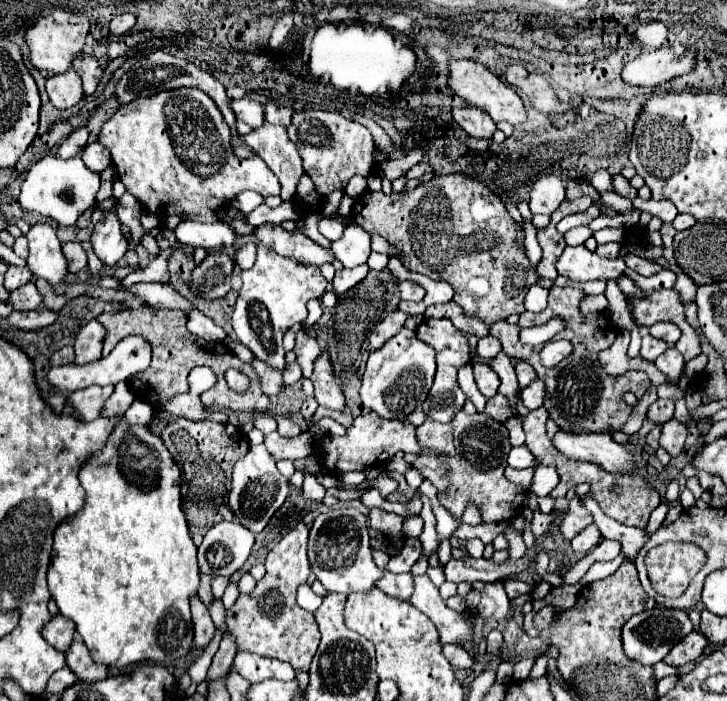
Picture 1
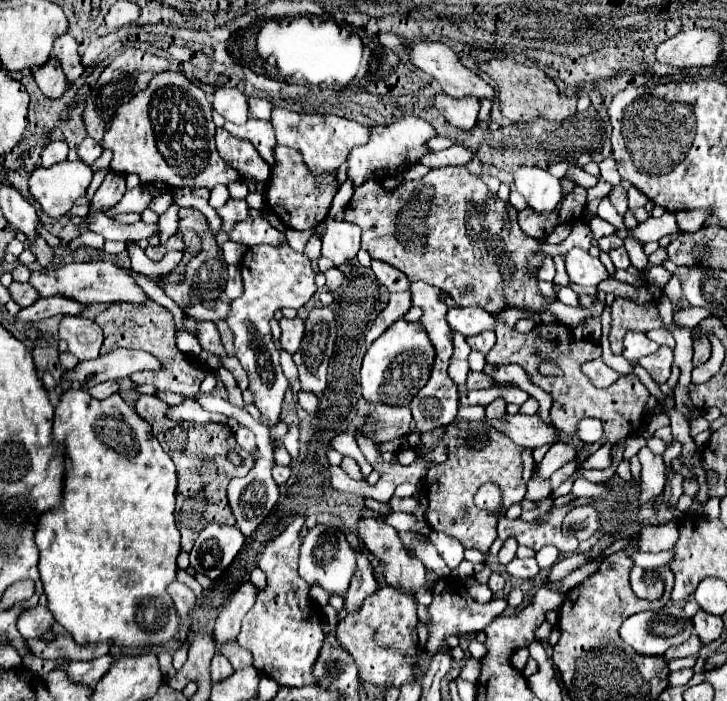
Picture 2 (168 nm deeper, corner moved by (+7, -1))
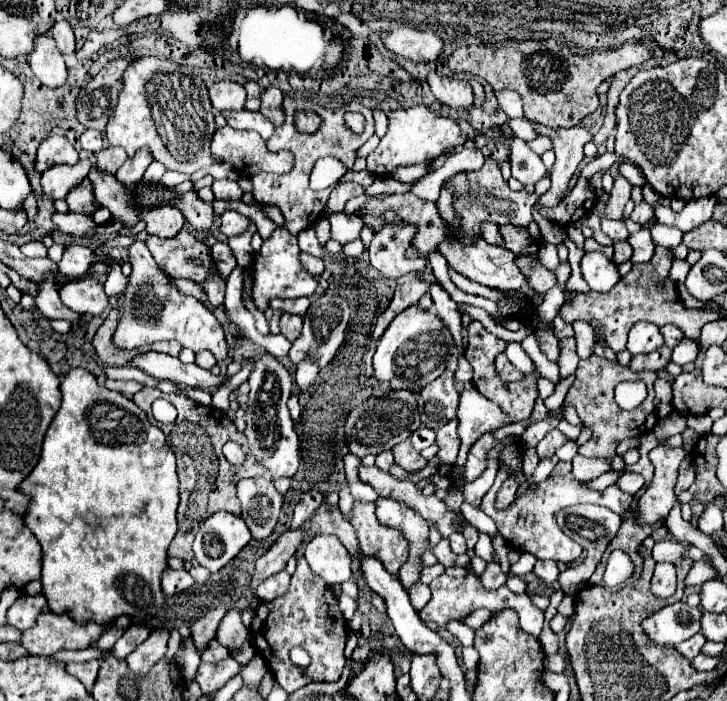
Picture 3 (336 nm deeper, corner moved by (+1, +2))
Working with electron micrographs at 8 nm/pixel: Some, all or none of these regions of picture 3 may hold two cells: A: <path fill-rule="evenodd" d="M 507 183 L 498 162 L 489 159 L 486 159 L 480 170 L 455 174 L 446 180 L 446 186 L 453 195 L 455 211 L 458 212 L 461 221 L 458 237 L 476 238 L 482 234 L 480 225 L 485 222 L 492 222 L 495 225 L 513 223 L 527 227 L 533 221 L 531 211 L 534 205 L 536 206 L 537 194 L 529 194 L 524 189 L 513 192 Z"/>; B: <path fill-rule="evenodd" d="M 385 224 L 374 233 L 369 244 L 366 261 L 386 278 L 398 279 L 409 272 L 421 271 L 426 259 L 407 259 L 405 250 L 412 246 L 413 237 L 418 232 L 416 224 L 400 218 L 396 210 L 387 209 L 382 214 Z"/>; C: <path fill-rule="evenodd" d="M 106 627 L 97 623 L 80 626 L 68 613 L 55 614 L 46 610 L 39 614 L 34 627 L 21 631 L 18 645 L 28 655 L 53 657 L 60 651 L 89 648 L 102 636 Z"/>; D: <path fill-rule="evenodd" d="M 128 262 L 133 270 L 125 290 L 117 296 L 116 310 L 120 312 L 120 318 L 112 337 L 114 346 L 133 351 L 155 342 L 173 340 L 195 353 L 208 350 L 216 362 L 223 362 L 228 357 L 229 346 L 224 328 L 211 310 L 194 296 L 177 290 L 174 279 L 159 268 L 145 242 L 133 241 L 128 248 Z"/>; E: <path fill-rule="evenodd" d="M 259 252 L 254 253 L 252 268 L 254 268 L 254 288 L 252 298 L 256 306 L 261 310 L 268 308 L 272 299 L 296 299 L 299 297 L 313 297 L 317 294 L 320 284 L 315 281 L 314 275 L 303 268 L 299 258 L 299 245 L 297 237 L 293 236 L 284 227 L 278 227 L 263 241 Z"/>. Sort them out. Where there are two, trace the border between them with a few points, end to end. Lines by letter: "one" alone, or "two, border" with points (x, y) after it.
A: one
B: one
C: one
D: one
E: one

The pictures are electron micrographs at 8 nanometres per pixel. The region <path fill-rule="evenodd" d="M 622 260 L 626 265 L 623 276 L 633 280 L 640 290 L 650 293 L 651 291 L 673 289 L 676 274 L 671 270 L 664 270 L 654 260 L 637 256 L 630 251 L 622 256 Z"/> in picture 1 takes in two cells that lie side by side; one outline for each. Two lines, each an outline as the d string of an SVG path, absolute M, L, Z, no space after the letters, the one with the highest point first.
M630 251L622 256L622 260L624 260L627 268L634 270L634 272L641 274L641 276L653 276L663 269L663 267L655 263L654 260L637 256L637 254L630 253Z
M625 268L623 272L623 276L627 276L633 280L634 284L640 288L642 291L646 291L646 293L650 293L651 291L661 291L667 289L673 289L673 286L676 282L676 274L671 272L671 270L660 270L653 276L641 276L641 274L637 274L634 270L629 268Z

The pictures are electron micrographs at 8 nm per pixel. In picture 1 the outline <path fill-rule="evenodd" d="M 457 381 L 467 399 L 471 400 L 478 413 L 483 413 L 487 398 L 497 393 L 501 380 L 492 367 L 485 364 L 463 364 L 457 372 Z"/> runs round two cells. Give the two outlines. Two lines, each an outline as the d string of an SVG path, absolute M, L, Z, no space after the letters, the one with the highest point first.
M468 362L460 366L457 372L457 381L460 389L464 391L467 399L471 400L478 413L483 413L487 398L480 393L473 375L473 364Z
M474 364L473 375L480 389L480 393L486 398L492 398L497 393L501 380L492 367L485 364Z

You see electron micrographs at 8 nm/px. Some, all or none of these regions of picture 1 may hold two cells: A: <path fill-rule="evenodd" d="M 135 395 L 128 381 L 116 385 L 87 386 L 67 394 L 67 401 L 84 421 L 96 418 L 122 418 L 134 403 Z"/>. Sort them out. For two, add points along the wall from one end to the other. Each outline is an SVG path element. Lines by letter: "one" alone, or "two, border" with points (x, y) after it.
A: two, border (115, 385), (113, 391), (100, 407), (100, 416)

